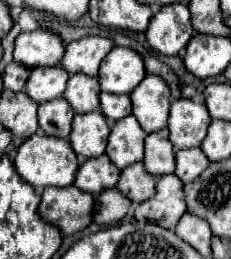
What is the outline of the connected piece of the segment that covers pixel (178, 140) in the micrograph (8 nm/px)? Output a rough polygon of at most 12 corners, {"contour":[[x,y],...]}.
{"contour":[[188,98],[172,102],[168,130],[176,150],[200,146],[210,116]]}

